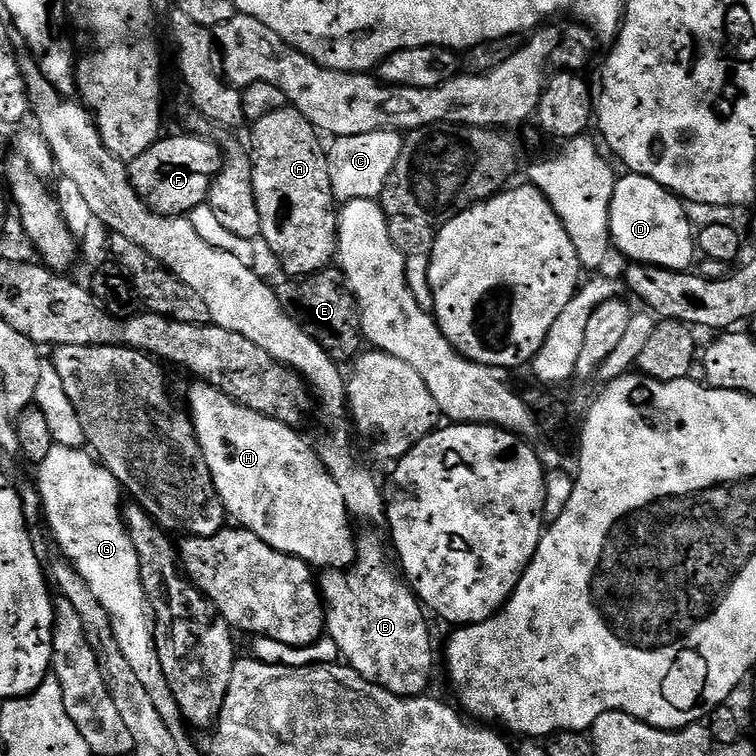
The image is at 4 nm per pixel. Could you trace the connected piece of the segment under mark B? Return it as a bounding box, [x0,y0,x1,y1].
[318,536,432,696]

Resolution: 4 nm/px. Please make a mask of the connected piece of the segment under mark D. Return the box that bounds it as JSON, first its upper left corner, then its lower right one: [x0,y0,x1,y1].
[610,172,698,272]

